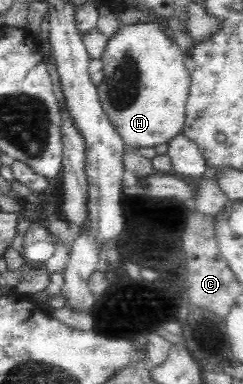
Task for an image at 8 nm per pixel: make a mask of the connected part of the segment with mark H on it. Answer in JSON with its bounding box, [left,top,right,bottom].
[97,22,191,151]

